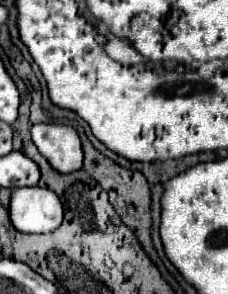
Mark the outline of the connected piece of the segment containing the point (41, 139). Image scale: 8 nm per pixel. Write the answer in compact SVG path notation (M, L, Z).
M35 124L31 126L33 144L49 160L51 168L69 174L83 168L83 150L77 132L71 126Z

